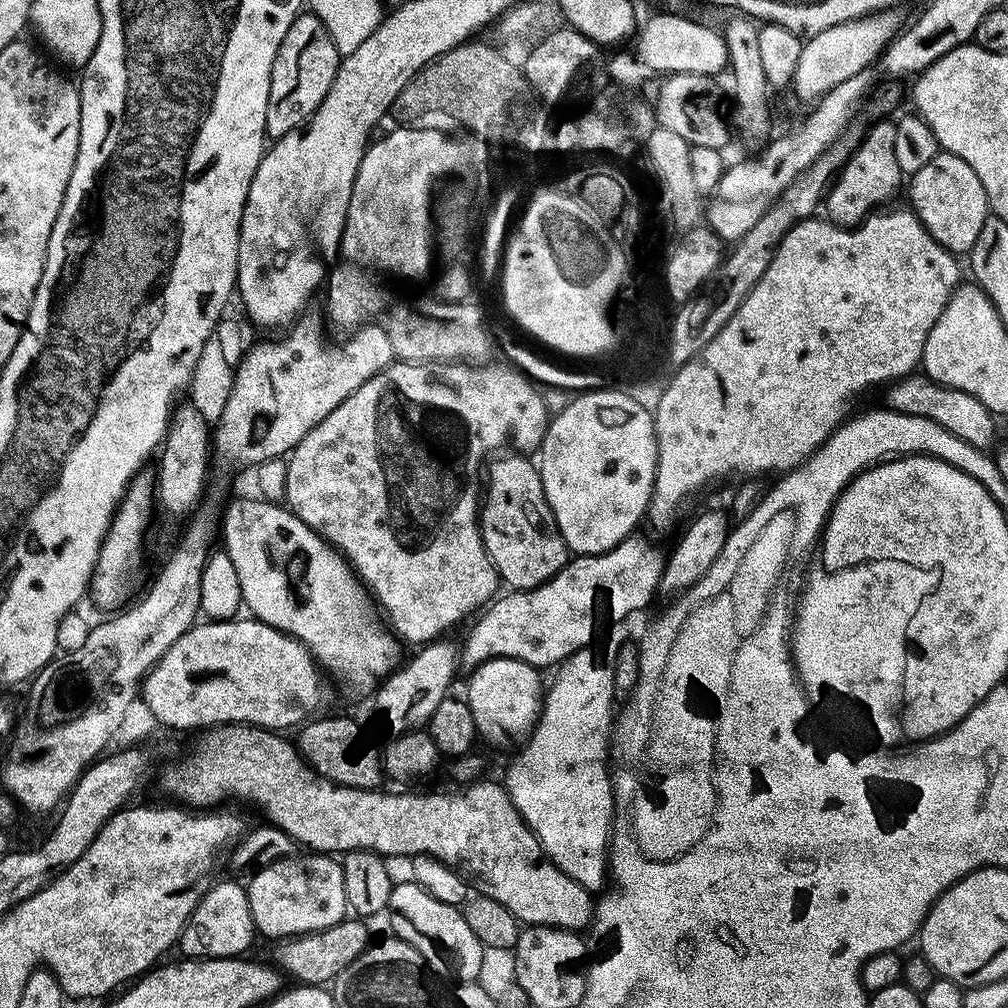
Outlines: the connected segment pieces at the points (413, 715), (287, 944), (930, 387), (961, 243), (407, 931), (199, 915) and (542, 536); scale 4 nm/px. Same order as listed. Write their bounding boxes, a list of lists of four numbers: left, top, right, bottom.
[[375,642,462,737],[273,918,372,987],[885,374,996,451],[911,152,992,255],[388,882,486,983],[178,884,258,960],[480,455,570,592]]

